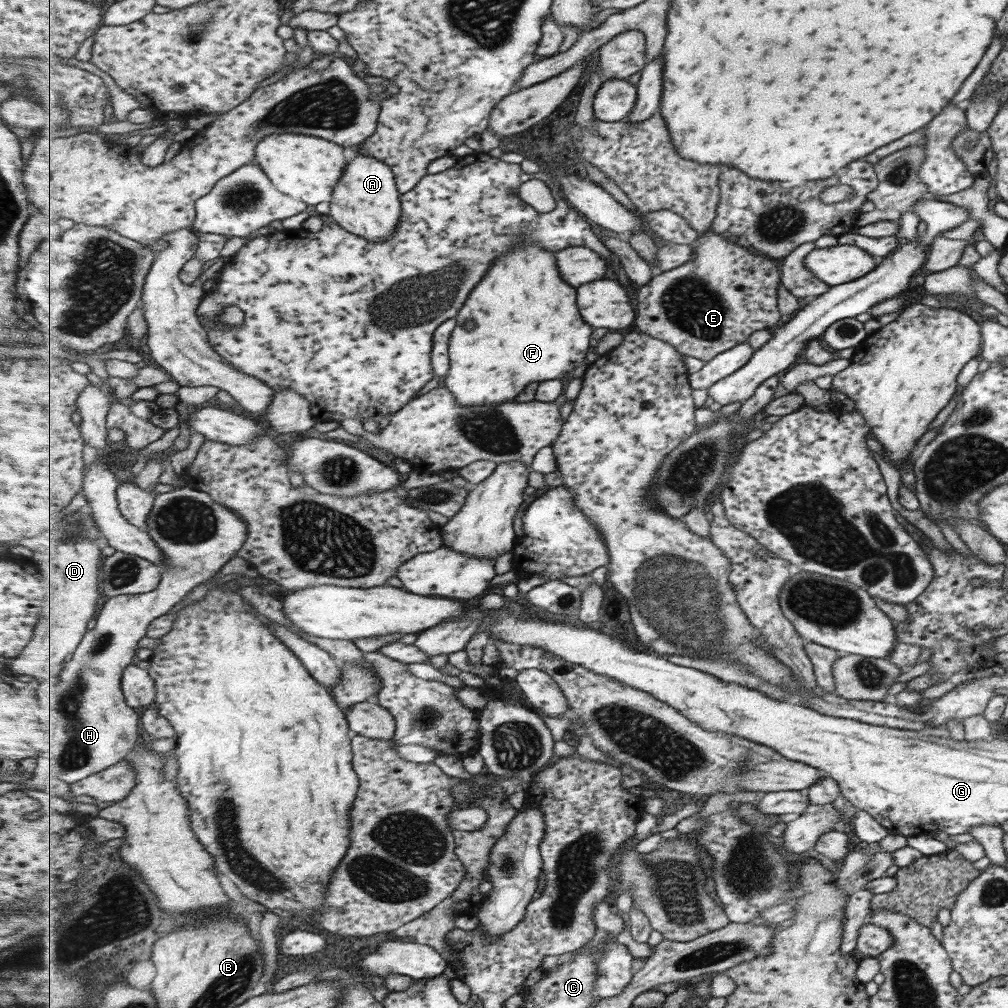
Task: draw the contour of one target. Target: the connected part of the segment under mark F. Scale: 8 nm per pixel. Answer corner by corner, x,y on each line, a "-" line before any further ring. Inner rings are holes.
527,240
517,247
495,261
489,276
477,284
475,292
470,292
471,300
467,300
463,312
456,316
459,328
455,328
451,337
451,372
444,377
444,385
455,394
459,406
505,404
505,400
515,400
533,382
555,380
573,372
593,349
593,328
579,314
577,290
557,270
557,254

